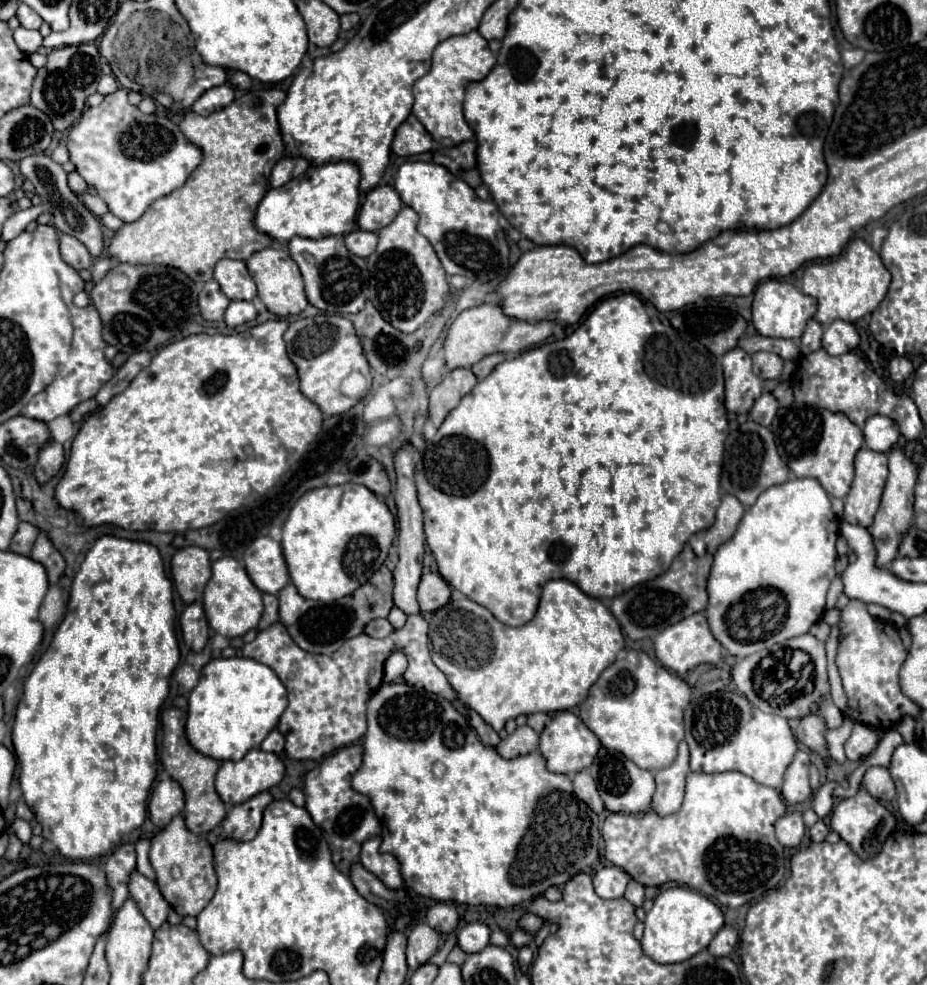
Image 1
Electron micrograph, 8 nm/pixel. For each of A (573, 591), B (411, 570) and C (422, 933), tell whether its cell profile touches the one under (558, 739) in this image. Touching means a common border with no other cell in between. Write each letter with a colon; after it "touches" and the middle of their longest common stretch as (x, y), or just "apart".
A: touches (562, 710)
B: apart
C: apart

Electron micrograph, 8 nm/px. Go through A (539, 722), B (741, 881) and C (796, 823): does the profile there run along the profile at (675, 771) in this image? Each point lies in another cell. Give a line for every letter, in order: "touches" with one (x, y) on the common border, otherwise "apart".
A: apart
B: touches (680, 805)
C: apart

